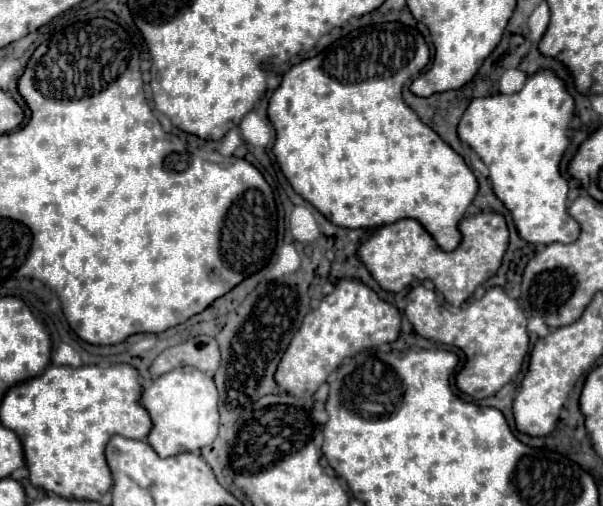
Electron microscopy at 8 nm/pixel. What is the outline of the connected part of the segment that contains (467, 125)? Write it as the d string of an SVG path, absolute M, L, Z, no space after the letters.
M542 71L524 83L522 91L512 95L494 95L472 99L458 123L458 137L462 143L468 143L470 149L488 165L490 181L494 195L510 211L516 231L522 241L532 245L550 245L550 243L572 243L578 239L580 227L566 213L566 193L568 181L560 173L560 159L568 147L568 123L574 117L574 99L566 93L564 83L552 73Z

